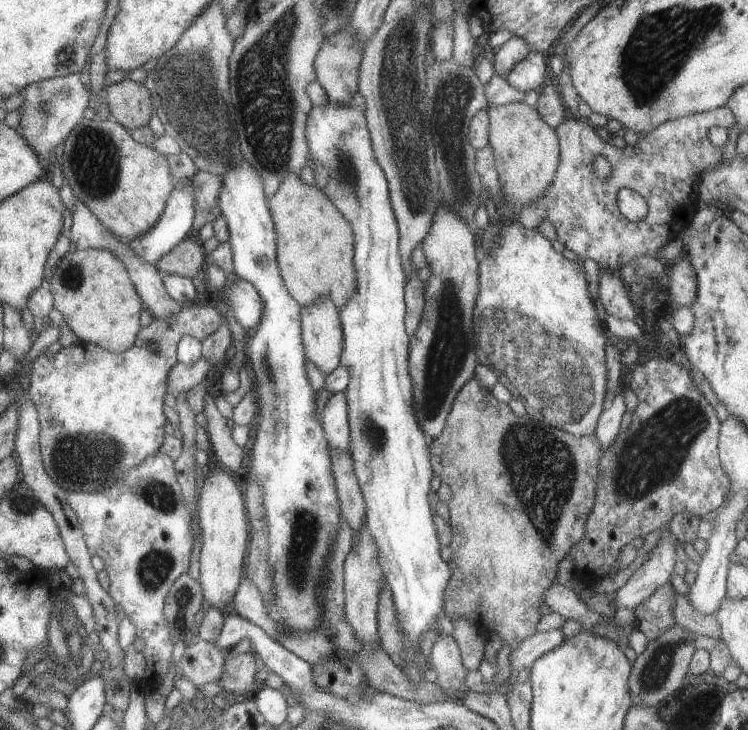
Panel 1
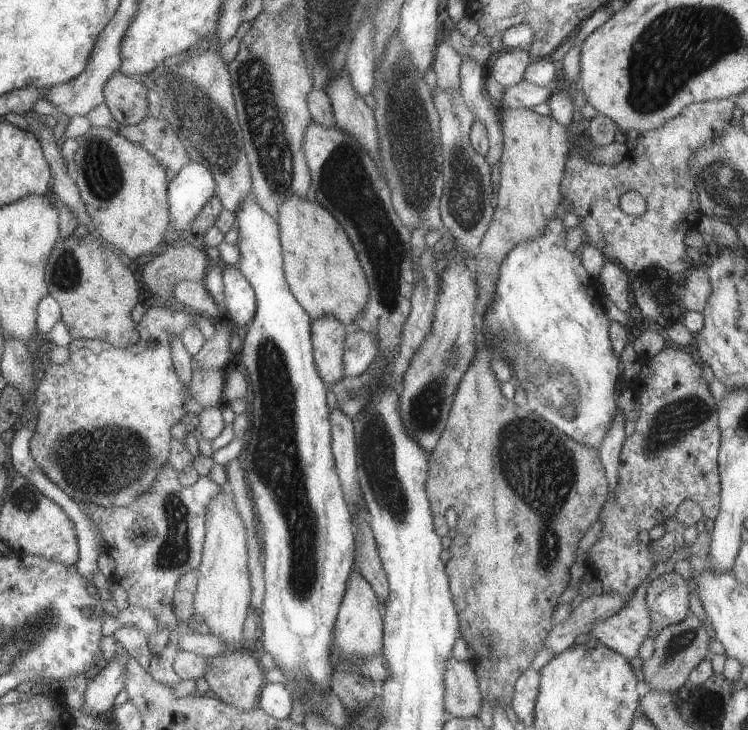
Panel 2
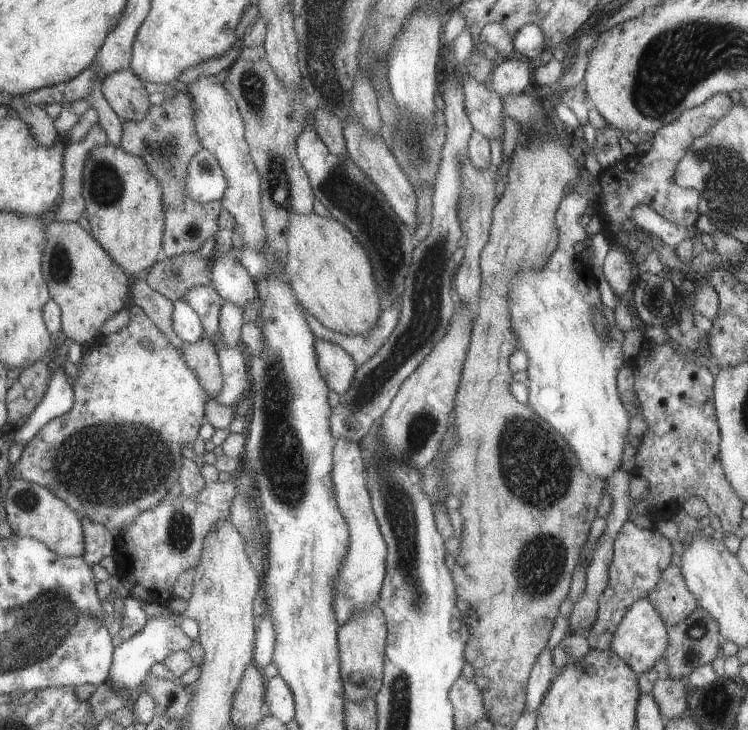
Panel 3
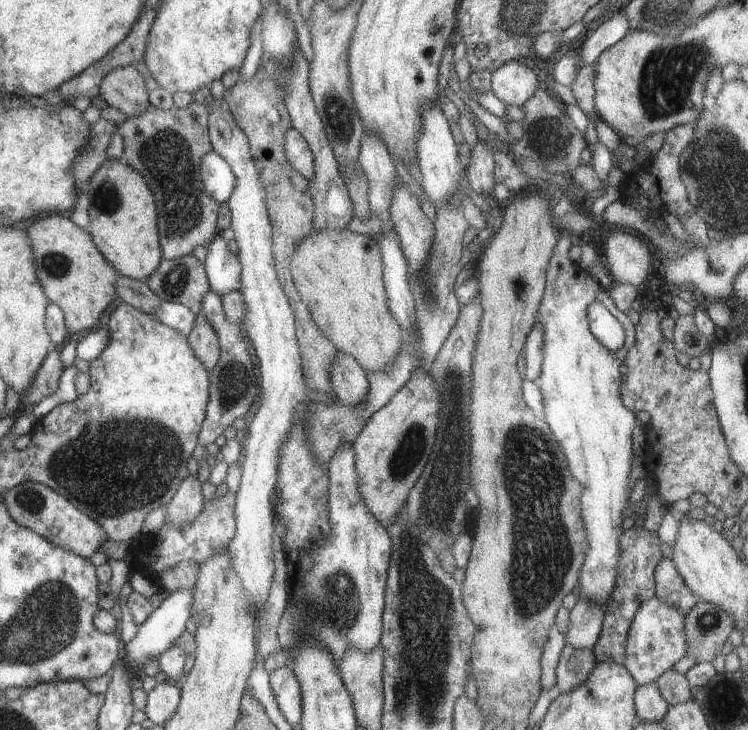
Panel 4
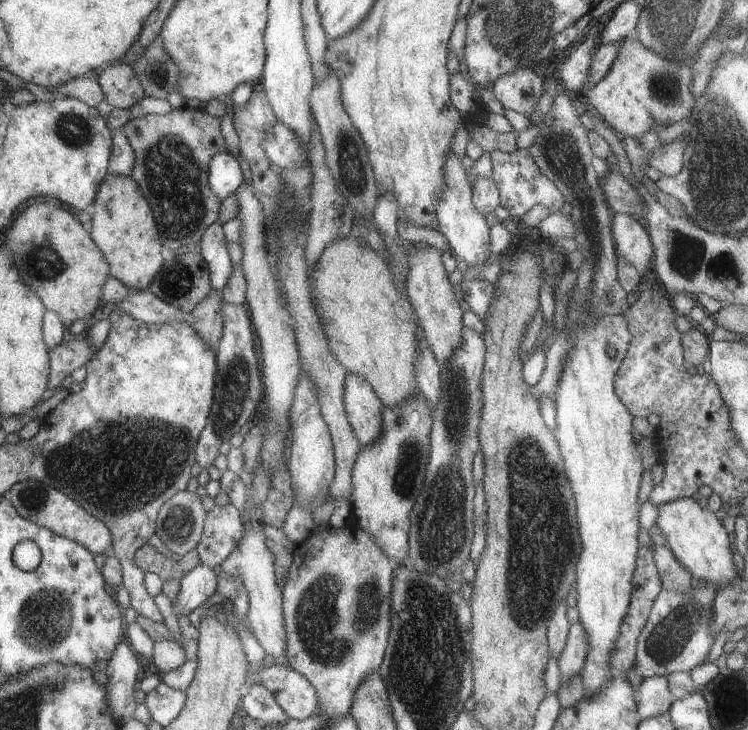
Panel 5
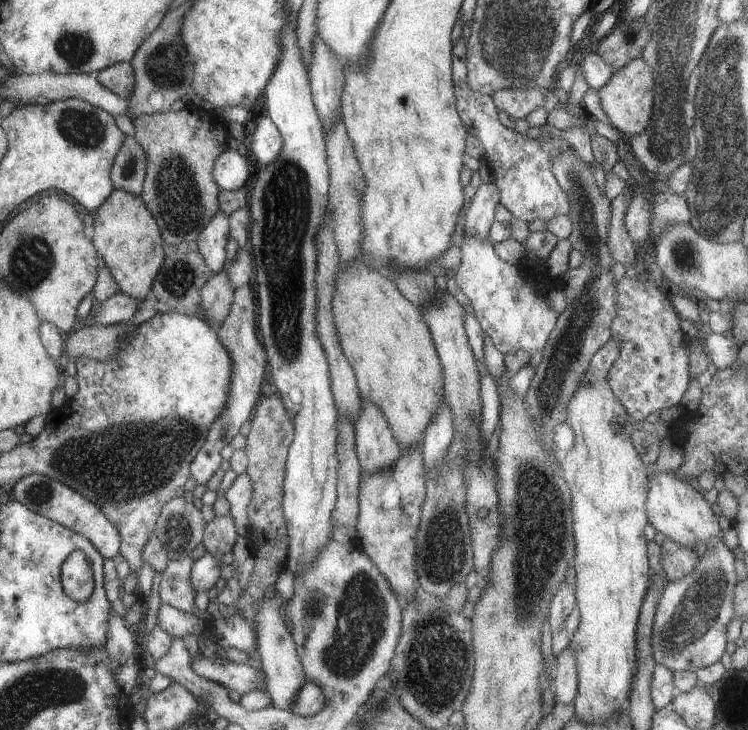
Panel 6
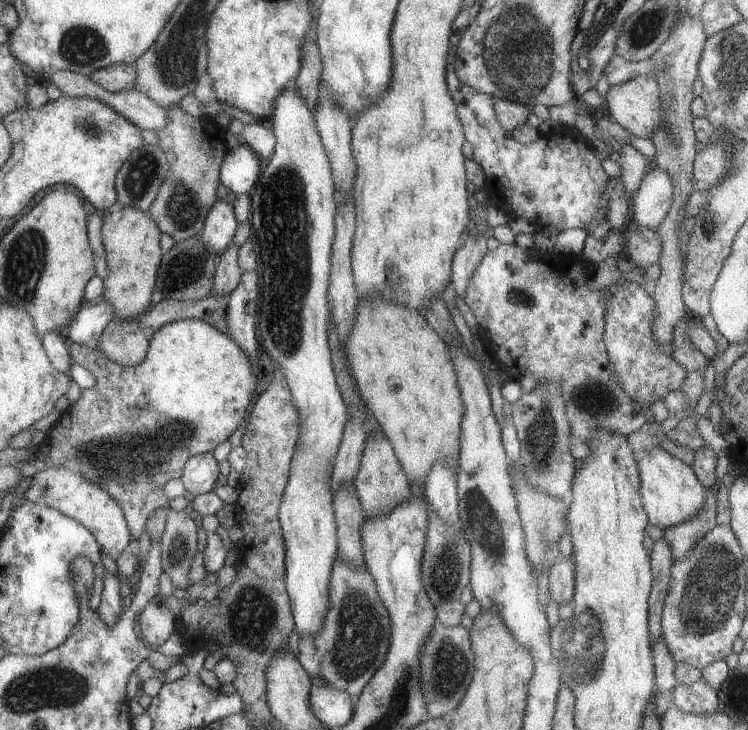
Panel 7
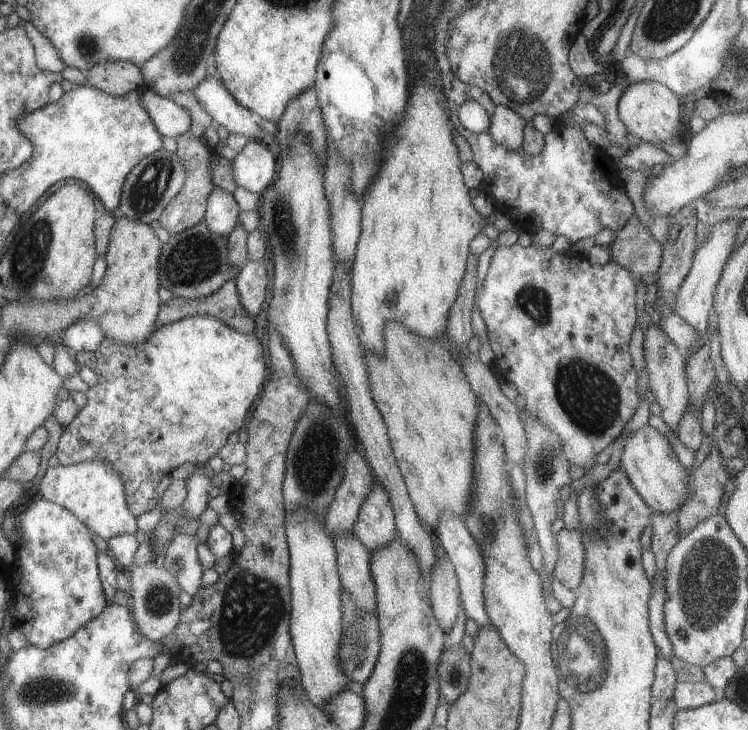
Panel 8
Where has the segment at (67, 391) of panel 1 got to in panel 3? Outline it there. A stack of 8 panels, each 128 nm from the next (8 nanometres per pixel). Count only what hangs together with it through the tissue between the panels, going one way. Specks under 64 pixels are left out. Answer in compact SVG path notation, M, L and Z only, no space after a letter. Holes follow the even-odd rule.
M132 305L130 308L130 322L127 327L117 330L108 335L99 335L90 341L90 345L82 346L81 360L76 364L76 377L72 378L66 375L66 381L70 384L74 401L71 408L61 416L49 419L39 430L32 436L29 442L26 442L22 448L21 458L13 466L8 466L7 477L19 477L20 479L37 483L38 485L48 488L57 498L60 498L71 510L74 510L78 516L86 517L95 522L100 522L111 532L115 529L121 529L121 526L128 523L138 512L147 510L155 506L161 499L167 498L167 490L177 481L178 470L182 462L181 447L185 442L193 442L198 438L199 427L203 424L203 404L209 400L204 390L199 386L195 375L185 364L185 361L178 355L177 349L173 348L158 328L149 320L149 317L137 306ZM139 340L148 340L151 349L146 350L139 346Z

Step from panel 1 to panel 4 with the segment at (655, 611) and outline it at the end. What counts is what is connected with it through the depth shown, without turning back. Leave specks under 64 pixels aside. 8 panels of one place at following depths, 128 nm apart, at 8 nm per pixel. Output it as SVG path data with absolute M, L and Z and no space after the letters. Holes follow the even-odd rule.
M662 558L654 568L655 596L669 606L675 607L682 615L700 600L683 582L672 559Z

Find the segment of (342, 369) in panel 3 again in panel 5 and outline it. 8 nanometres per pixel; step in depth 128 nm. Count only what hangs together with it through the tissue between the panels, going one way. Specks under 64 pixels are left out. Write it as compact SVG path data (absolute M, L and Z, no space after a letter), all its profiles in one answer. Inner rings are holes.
M346 371L342 397L347 420L359 444L375 440L380 433L383 404L371 385L362 376Z

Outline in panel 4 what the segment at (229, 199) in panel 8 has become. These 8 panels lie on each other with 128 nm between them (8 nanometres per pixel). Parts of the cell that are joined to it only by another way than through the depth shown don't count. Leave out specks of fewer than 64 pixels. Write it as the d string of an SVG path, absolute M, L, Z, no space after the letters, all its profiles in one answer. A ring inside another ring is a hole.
M217 234L205 248L204 269L210 290L220 297L230 292L240 292L241 263L239 257L227 247L227 241Z

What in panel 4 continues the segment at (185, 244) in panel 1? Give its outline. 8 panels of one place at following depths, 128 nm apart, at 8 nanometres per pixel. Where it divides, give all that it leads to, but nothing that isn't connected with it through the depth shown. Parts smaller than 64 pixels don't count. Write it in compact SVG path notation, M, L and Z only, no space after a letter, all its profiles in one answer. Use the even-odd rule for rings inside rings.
M193 254L174 259L161 259L157 268L145 278L149 288L168 303L181 303L196 315L201 314L201 297L210 290L204 264L200 264Z

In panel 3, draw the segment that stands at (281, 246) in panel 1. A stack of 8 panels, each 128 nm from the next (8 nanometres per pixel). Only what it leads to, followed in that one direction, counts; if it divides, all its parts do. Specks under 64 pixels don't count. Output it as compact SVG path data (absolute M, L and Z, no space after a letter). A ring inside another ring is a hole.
M291 213L286 232L286 279L300 306L326 329L343 334L365 334L378 319L381 312L376 295L372 268L363 247L339 221L307 214Z

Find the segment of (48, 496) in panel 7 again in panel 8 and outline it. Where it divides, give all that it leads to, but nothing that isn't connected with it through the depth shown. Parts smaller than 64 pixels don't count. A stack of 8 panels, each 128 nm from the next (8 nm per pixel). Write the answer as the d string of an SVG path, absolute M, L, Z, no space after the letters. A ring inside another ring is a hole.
M85 461L74 465L47 467L33 494L58 504L76 516L91 533L108 541L112 536L133 535L138 530L135 517L127 508L123 485L112 466L103 461Z

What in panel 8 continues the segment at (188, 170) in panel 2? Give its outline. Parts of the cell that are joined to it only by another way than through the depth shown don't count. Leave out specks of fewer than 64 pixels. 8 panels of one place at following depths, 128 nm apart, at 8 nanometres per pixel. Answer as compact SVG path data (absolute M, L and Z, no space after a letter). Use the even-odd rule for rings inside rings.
M248 139L230 162L232 179L237 187L259 195L276 175L276 162L263 142Z

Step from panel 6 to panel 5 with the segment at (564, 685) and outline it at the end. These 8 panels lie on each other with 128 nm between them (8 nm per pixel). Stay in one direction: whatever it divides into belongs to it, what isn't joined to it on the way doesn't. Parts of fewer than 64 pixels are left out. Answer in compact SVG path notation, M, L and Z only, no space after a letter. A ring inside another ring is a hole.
M579 621L570 623L565 648L556 660L560 670L560 684L581 672L587 651L587 635L583 625Z

